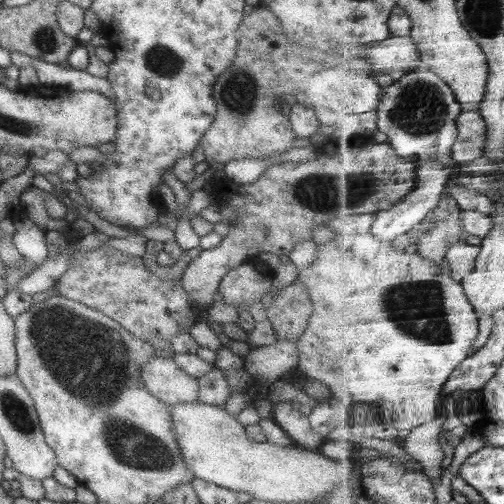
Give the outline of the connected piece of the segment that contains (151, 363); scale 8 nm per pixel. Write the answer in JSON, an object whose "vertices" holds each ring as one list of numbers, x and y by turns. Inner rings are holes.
{"vertices":[[153,355,143,361,141,380,151,395,169,406,197,401,197,379,183,372,171,357]]}

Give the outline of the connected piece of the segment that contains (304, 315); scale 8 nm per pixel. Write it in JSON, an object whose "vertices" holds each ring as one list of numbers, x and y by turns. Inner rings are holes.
{"vertices":[[295,280,287,286,272,302,265,314,269,318,274,340,296,342,307,326,312,313,309,294,301,282]]}

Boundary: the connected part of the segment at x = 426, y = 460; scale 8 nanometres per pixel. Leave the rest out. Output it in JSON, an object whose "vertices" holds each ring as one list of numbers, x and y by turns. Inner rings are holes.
{"vertices":[[443,415,437,416,432,421,412,429,404,439,404,450,407,451,408,456,417,460,424,467,424,473,430,478,431,483,435,487,441,484,444,471,443,458,445,458,445,452,443,452,443,448,441,448,441,444,439,444,439,434,441,434,441,431,437,429,437,427,445,424,445,420,447,420,447,418]]}

